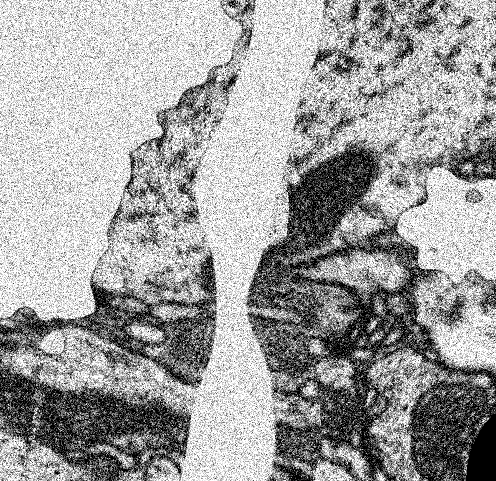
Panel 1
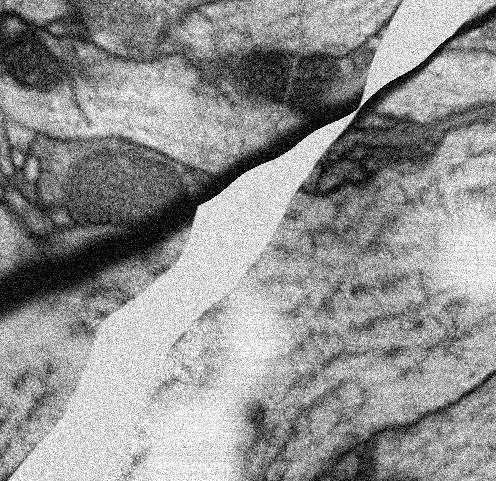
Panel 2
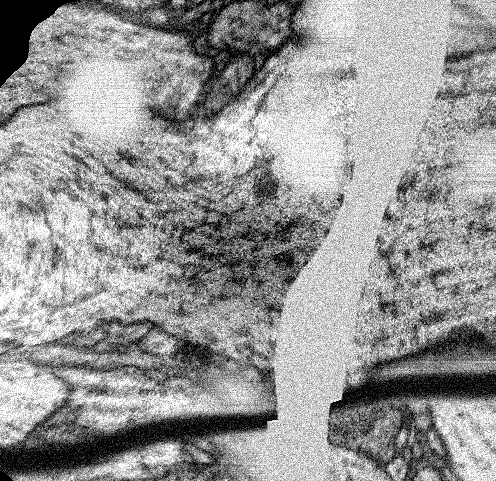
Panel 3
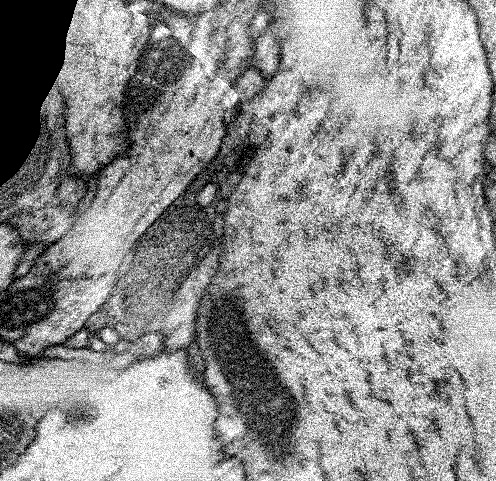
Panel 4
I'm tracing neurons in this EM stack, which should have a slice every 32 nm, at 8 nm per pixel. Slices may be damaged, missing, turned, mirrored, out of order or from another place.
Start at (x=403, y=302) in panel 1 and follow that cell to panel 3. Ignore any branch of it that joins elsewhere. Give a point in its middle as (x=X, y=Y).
(x=417, y=405)

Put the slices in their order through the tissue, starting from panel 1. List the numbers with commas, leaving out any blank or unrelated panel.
1, 3, 2, 4

